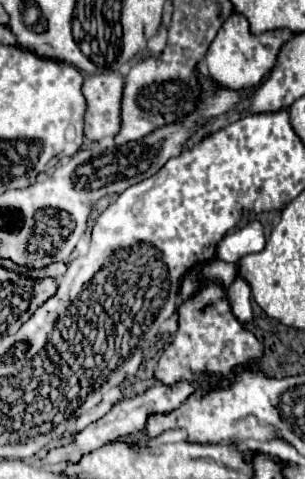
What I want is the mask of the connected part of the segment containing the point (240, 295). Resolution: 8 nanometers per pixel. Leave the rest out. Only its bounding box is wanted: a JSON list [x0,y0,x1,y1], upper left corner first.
[227,275,253,323]

